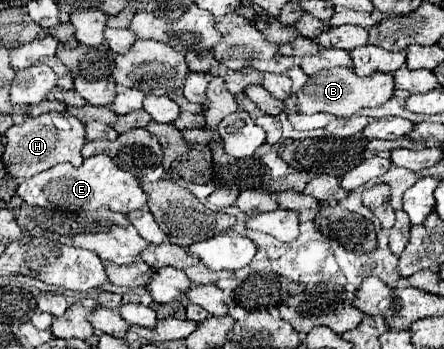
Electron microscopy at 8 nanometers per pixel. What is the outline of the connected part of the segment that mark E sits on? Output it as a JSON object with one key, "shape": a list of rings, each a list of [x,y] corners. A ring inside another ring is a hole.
{"shape":[[[96,154],[84,160],[80,168],[74,168],[70,164],[58,164],[22,182],[16,194],[30,206],[44,208],[44,210],[68,210],[68,212],[100,210],[106,206],[114,212],[130,214],[142,208],[148,200],[148,194],[144,192],[142,182],[134,174],[118,168],[108,154]]]}

